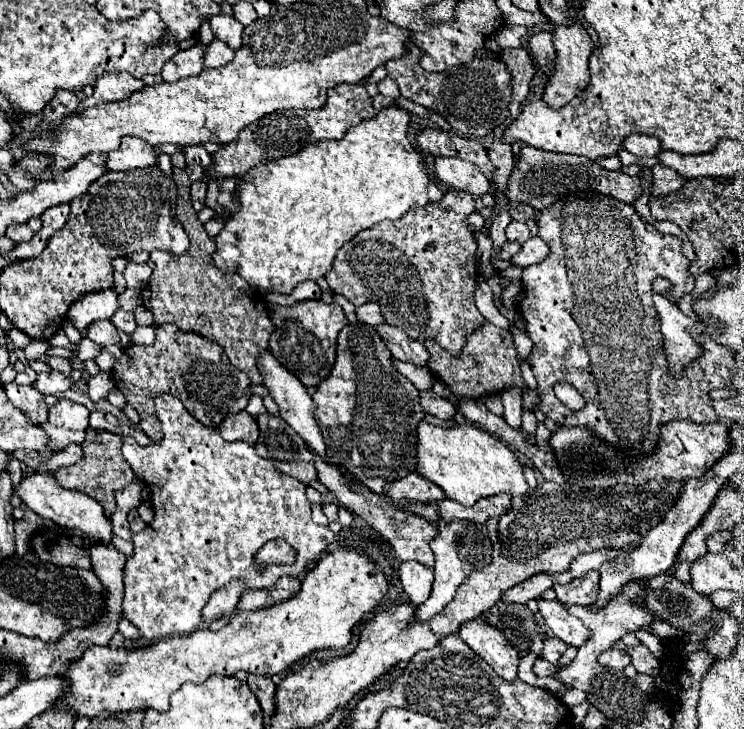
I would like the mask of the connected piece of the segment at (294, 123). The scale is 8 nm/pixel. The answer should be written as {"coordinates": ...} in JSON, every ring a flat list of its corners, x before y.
{"coordinates":[[338,84,328,92,328,102,320,110,278,110,244,128,236,140,224,144,218,152,212,154,212,166,206,174,214,178,228,178,232,174,244,176,250,168,256,168,258,164,296,154,310,144,322,140,340,140,348,128,372,116,376,116,376,110,372,106,372,98,362,84]]}

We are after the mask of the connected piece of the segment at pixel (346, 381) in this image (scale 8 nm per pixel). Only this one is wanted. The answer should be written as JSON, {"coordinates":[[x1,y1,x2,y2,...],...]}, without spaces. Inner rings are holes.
{"coordinates":[[356,322,346,324,338,334,336,362,330,376,316,388,316,422,322,430,326,454,332,464,346,468,354,478,358,478,372,492,384,494,388,484,412,474,416,470,416,448,418,448,418,432,416,426,424,420,424,410,420,408,420,390,402,376,394,364,392,354,388,352,382,336,374,326]]}

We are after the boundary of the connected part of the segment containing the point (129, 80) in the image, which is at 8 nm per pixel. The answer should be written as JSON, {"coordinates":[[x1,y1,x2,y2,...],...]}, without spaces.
{"coordinates":[[104,74,94,86,94,94,86,100,82,100,80,110,96,104,106,104,106,102,120,102,126,100,132,92,142,90,144,82,130,76,130,74]]}

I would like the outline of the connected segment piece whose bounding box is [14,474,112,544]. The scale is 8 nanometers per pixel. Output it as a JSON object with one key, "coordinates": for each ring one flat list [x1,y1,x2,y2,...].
{"coordinates":[[50,474,24,476,24,480,14,488,14,492,22,498,22,502,24,502,30,510,34,510,34,512,36,512,38,516,42,516,42,518,48,518,48,520,56,522,60,528,80,530,80,532,84,532,86,536,98,538,100,544,110,544,112,524,110,524,110,520,106,518,102,506,100,506,94,498,86,496,84,492,62,488]]}

